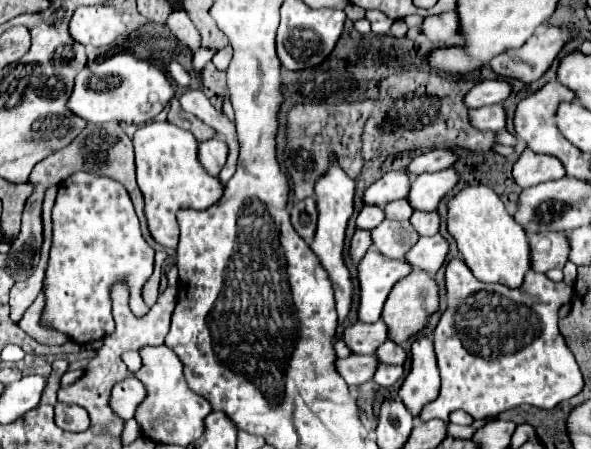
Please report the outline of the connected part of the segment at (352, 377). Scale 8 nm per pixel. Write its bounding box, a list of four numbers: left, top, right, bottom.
[337,354,379,386]

